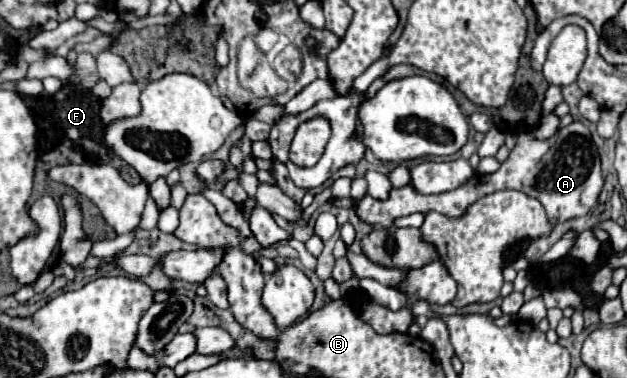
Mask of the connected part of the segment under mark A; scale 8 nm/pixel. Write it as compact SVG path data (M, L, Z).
M571 123L567 127L563 127L561 131L557 131L551 139L549 139L549 147L547 141L535 141L531 137L531 133L521 133L519 141L515 145L515 149L511 151L509 159L505 163L501 163L499 171L491 173L491 175L475 175L471 177L465 185L447 191L447 193L439 193L439 195L421 195L417 193L411 185L405 185L401 189L391 189L391 197L387 197L387 201L375 201L373 197L361 197L361 199L329 199L329 205L335 207L355 207L359 219L367 225L377 225L377 227L391 227L395 219L403 217L403 215L411 215L411 213L429 213L429 211L437 211L443 213L447 217L459 217L463 215L463 211L477 199L495 193L499 189L517 189L523 191L535 199L539 199L547 211L547 219L551 221L551 225L559 223L559 221L567 221L573 217L581 217L587 215L589 209L595 205L595 201L599 199L601 191L603 191L603 173L601 173L601 159L597 153L597 147L591 139L589 129L583 123Z

